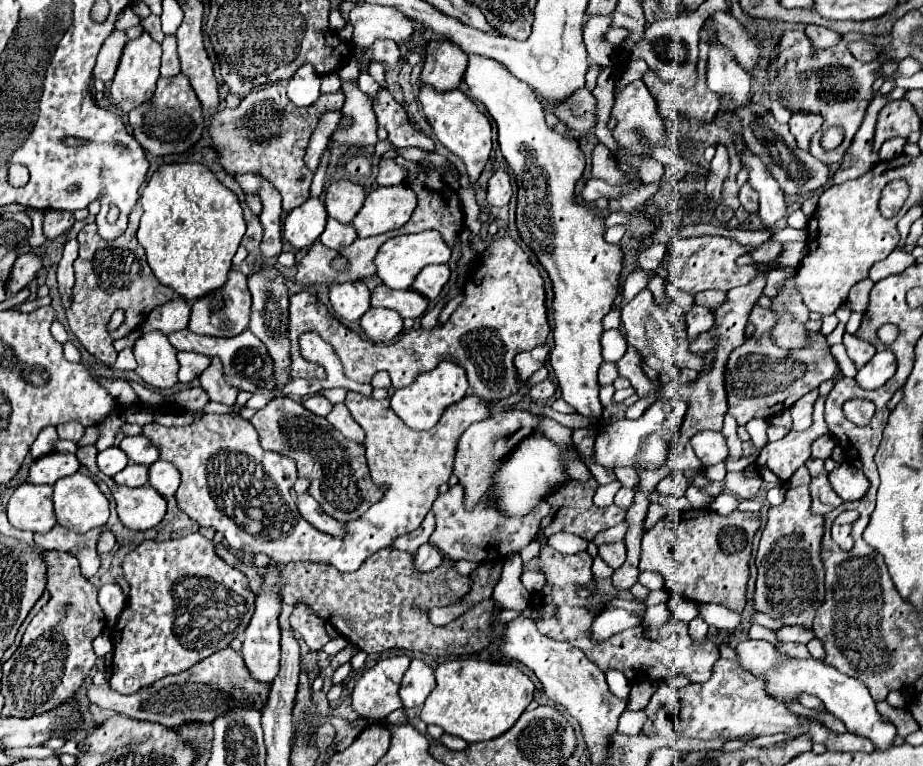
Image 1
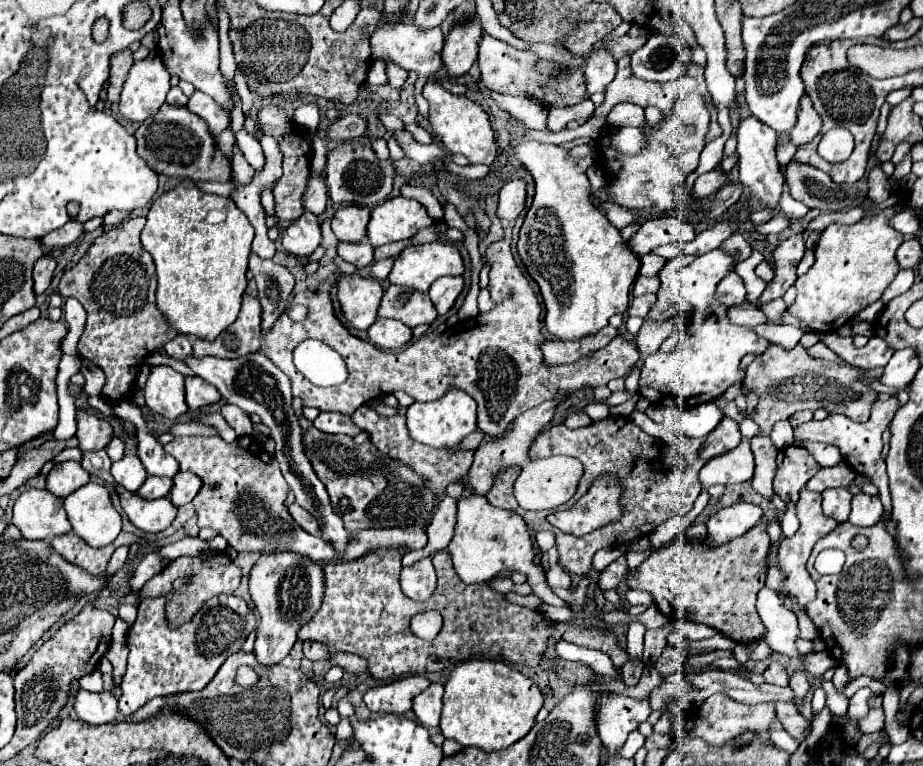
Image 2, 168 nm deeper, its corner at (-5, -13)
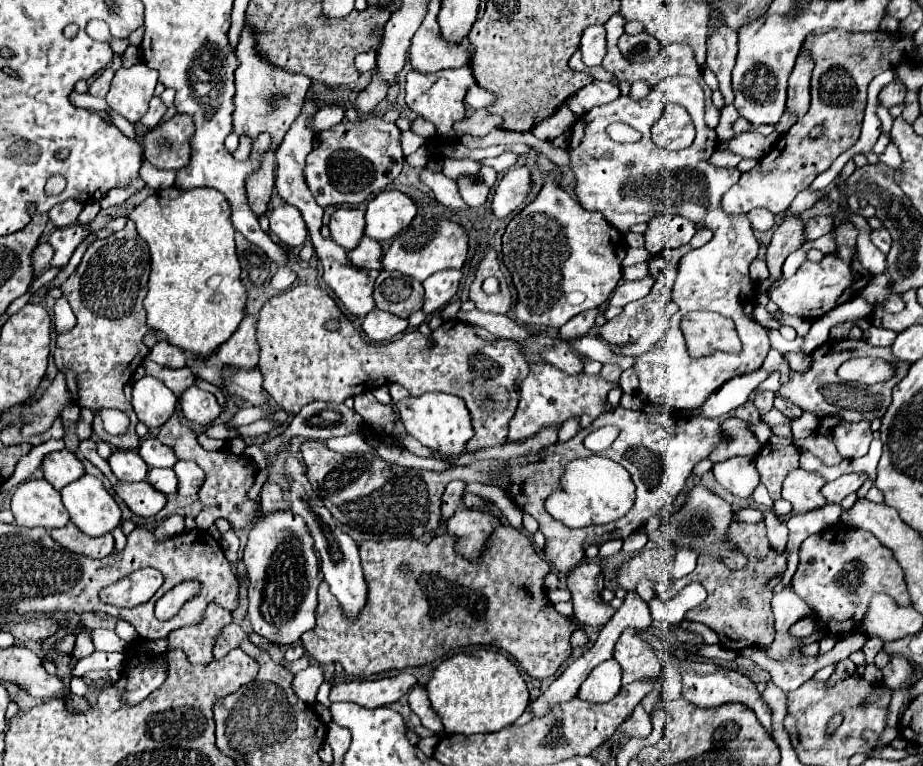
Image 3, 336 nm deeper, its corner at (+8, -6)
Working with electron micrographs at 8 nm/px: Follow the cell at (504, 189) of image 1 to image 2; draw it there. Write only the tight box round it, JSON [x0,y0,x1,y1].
[498,180,526,220]

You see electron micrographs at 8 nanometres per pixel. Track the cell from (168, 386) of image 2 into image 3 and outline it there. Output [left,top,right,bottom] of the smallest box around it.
[131,375,177,427]

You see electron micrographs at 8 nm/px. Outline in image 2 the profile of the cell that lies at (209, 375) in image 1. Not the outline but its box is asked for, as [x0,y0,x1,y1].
[222,404,252,438]

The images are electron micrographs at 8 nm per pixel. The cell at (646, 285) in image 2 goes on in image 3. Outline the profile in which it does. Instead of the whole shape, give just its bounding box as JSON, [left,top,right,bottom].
[623,263,649,281]

